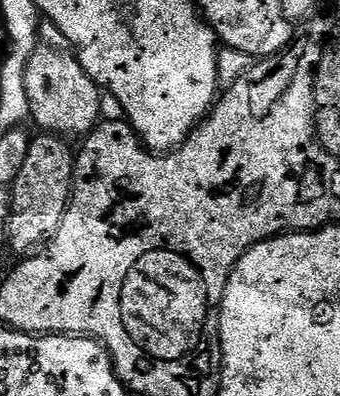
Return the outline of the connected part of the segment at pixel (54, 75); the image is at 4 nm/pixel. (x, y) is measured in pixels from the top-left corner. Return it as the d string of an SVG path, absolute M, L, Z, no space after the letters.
M44 22L37 27L36 49L26 62L24 85L31 123L36 123L41 133L61 138L83 138L101 123L101 89L96 87L90 74L82 70L76 57L76 45L58 30L58 26Z

